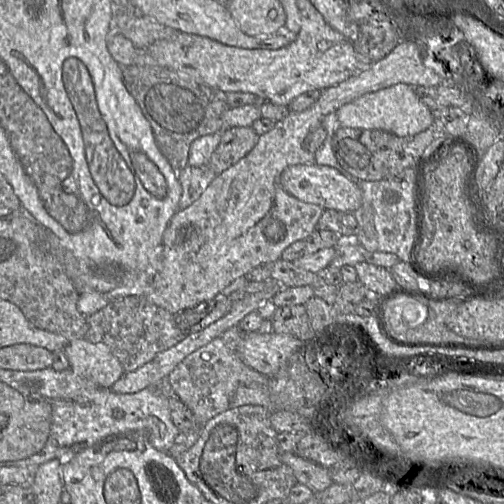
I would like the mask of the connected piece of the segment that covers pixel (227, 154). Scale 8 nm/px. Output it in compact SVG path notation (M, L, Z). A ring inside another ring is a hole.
M252 126L225 128L221 140L212 153L207 167L221 174L247 155L257 144L259 135Z

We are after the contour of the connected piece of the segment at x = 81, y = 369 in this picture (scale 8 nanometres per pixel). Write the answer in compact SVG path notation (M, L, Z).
M86 338L69 341L64 348L69 368L101 388L110 388L125 371L105 344L94 344Z

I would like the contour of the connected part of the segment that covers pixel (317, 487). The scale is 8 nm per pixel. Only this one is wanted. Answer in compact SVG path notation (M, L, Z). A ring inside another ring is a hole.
M281 452L279 457L293 470L297 483L307 486L314 494L325 490L333 483L328 468L310 462L294 452Z

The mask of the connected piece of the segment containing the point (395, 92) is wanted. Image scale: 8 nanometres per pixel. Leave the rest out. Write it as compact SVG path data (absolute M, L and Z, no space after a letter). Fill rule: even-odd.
M404 83L367 93L341 106L336 115L342 127L382 130L399 137L416 135L434 122L432 111L419 100L414 88Z

